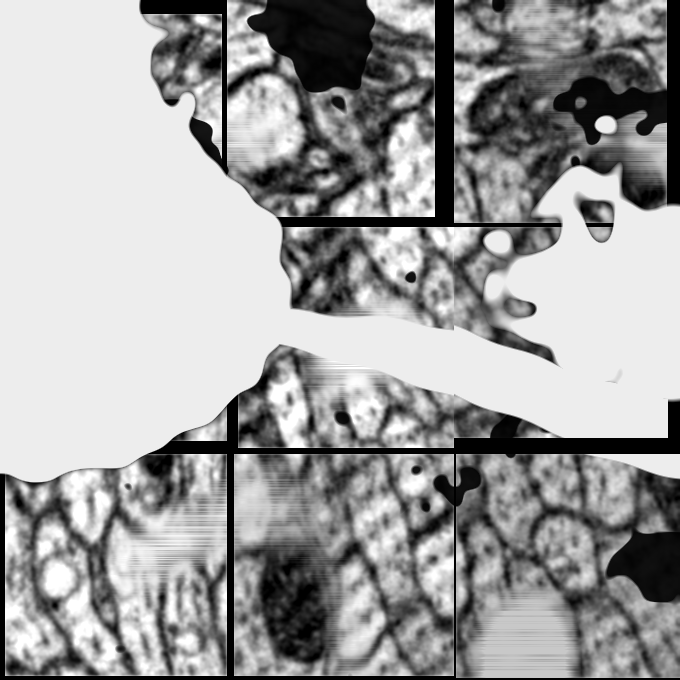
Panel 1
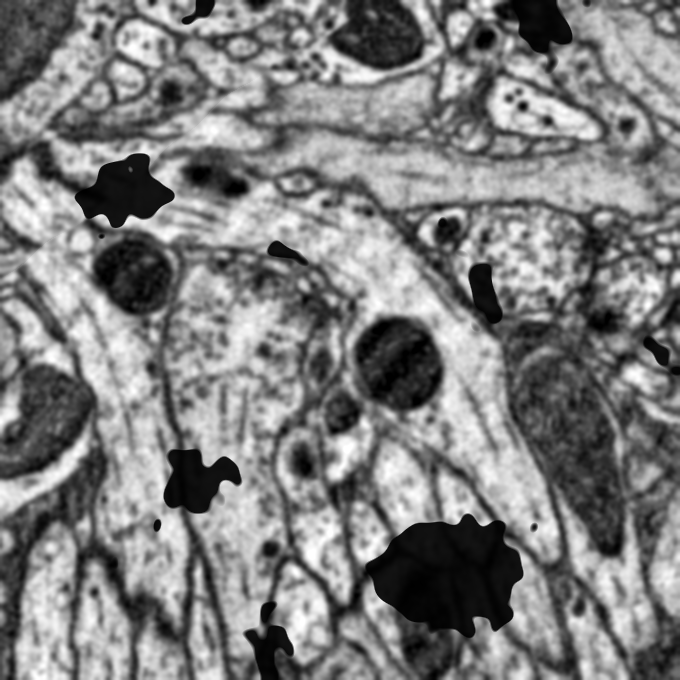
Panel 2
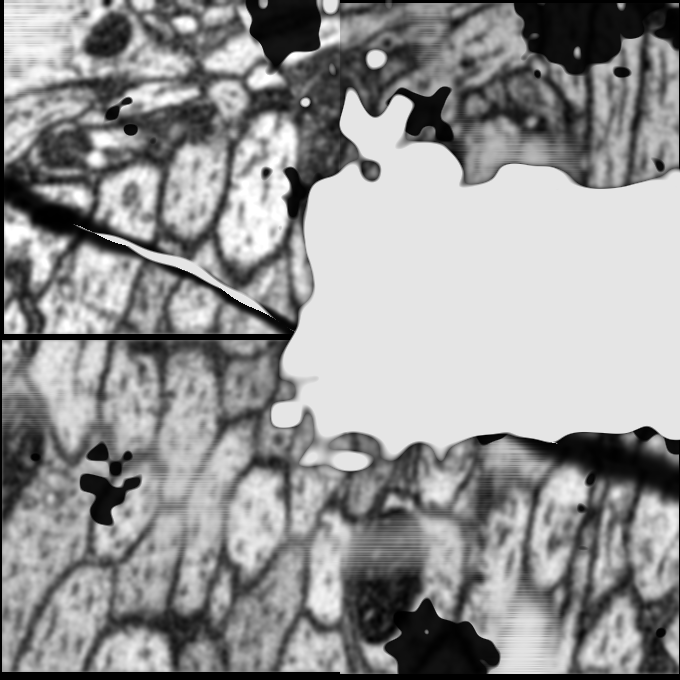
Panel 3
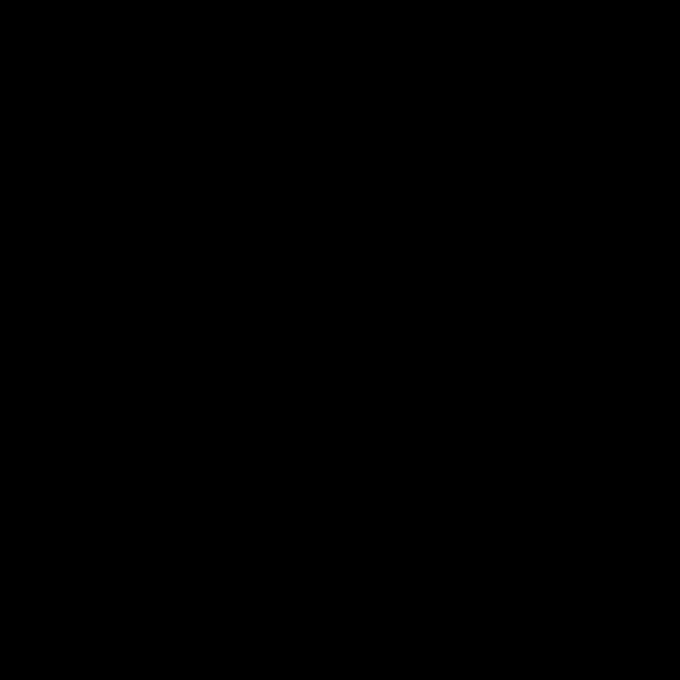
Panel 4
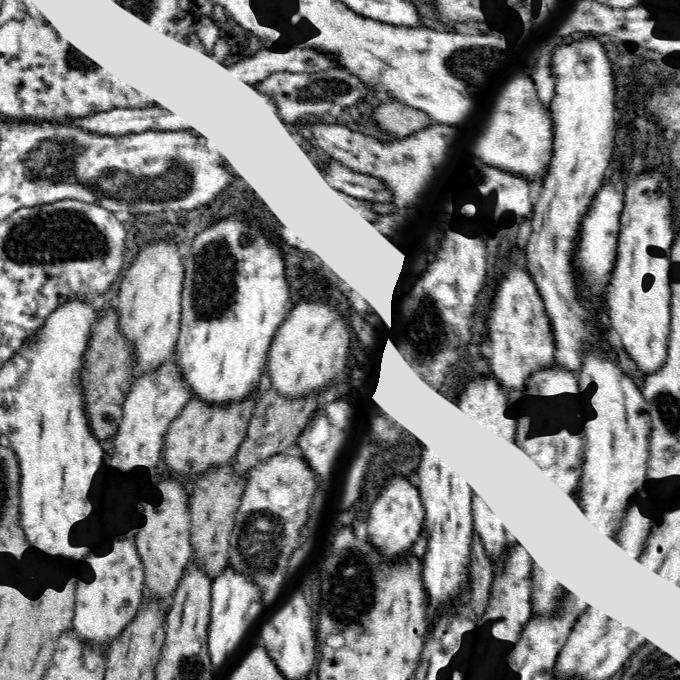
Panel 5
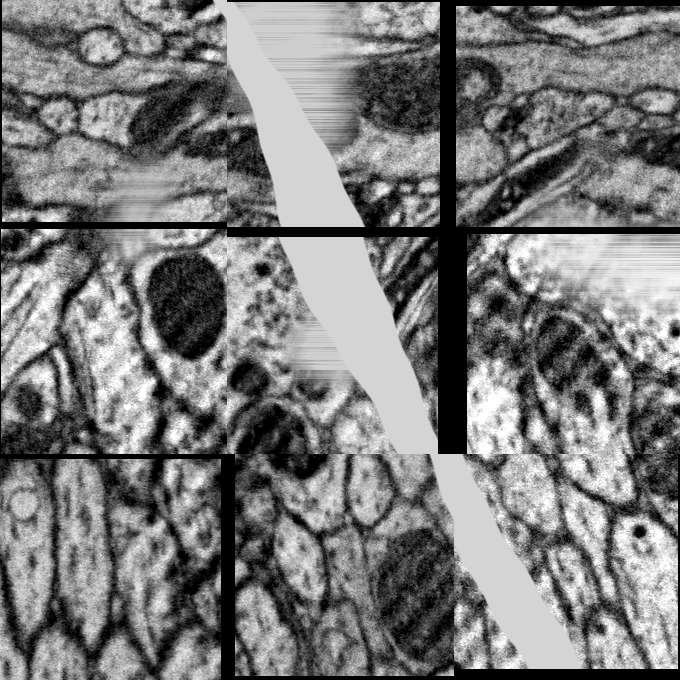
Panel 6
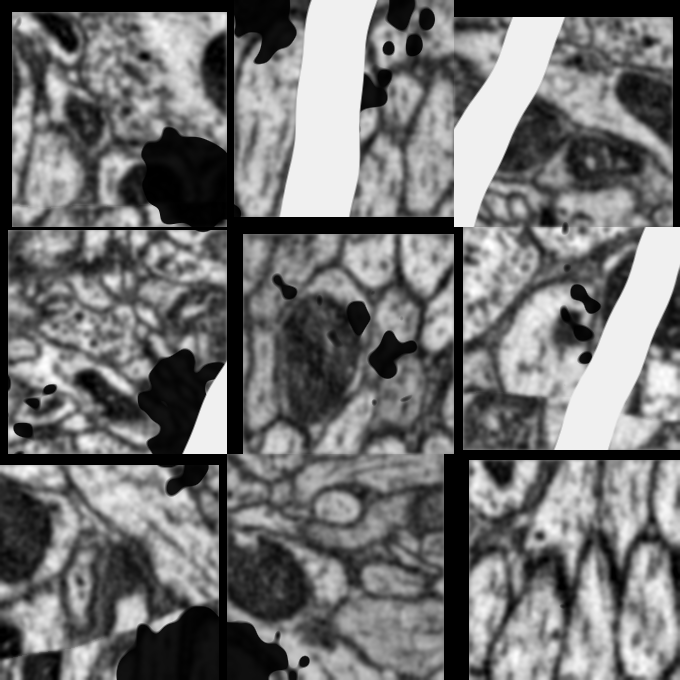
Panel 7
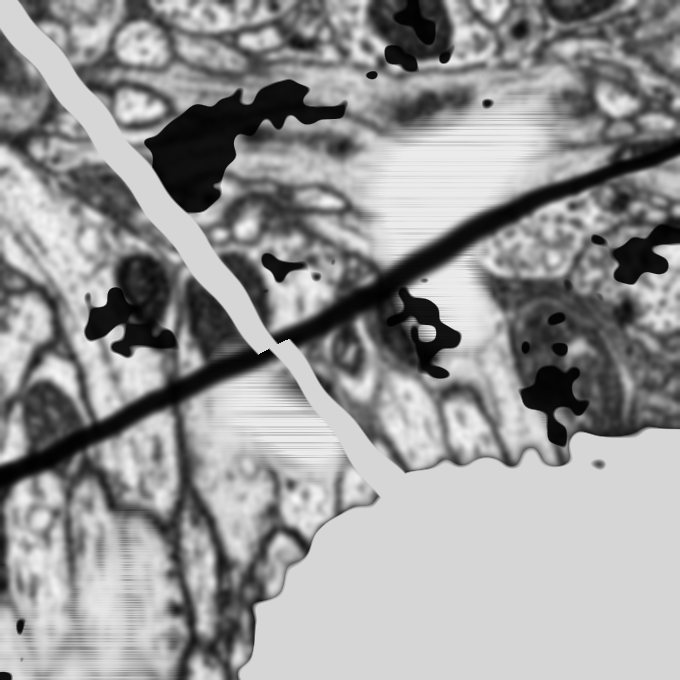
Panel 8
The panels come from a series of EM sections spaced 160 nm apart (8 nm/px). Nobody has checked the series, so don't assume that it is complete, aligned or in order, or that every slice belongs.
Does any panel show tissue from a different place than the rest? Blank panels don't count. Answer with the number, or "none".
none

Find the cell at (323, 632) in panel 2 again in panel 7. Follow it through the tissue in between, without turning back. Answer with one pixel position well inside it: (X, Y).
(447, 313)

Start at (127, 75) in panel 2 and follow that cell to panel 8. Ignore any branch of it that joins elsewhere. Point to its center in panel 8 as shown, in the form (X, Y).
(132, 106)

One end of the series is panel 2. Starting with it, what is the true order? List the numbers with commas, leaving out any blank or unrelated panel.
2, 8, 6, 7, 5, 1, 3

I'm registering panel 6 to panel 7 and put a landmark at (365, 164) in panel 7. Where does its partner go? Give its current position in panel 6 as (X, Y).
(615, 598)

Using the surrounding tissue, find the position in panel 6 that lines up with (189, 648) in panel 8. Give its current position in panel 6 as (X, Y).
(184, 660)

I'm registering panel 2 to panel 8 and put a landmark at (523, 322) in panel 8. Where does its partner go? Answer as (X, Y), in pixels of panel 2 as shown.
(510, 355)

